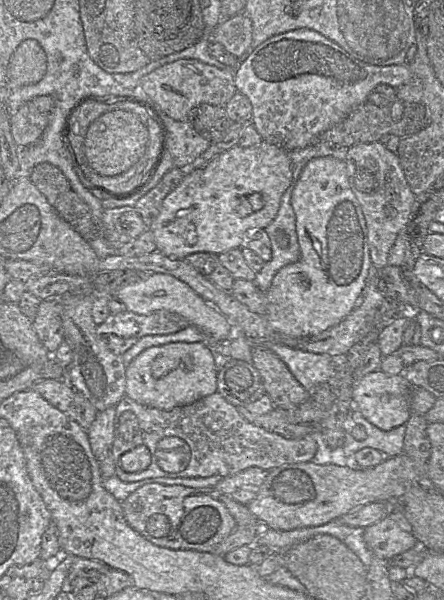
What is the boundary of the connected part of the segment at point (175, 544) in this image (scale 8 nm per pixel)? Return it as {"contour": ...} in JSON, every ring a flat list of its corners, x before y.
{"contour":[[148,484,140,487,122,502,124,517,129,526,148,541,172,550,194,550,213,553,214,548,222,543,237,527,222,501,209,490,174,485]]}

